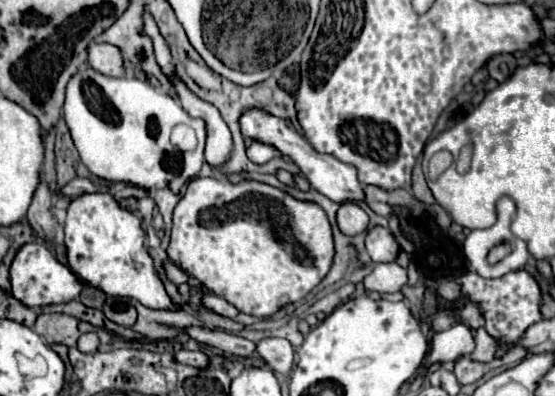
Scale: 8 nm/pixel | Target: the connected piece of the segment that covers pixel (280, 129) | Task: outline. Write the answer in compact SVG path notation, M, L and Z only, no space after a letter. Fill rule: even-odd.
M252 107L252 109L246 109L240 119L240 131L246 139L252 139L252 141L260 141L260 143L266 143L266 145L272 145L276 147L282 155L288 155L298 167L300 171L308 177L312 189L320 191L322 195L326 195L328 199L336 201L336 203L348 203L348 201L366 201L366 193L364 193L364 187L362 183L358 181L356 177L356 169L352 165L346 165L342 161L338 161L336 157L332 155L322 155L318 153L298 131L294 131L292 127L288 127L288 123L264 109L258 109L258 107Z

